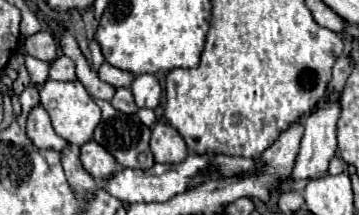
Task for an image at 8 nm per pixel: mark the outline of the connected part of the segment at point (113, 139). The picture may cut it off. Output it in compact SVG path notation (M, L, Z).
M108 101L96 103L102 109L102 121L94 131L94 141L102 143L120 165L130 167L130 149L132 153L136 153L138 149L134 147L134 141L140 141L140 137L150 137L150 129L142 125L138 115L120 113Z

